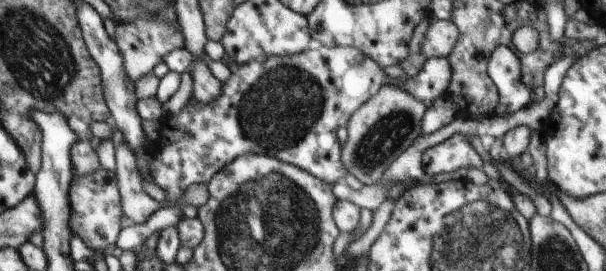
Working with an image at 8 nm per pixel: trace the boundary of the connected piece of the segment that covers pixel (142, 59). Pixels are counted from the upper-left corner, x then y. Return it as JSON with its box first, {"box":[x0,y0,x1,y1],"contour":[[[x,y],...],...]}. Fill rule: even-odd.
{"box":[115,17,184,82],"contour":[[[136,17],[134,21],[116,20],[115,42],[118,44],[124,61],[124,71],[128,79],[136,82],[142,75],[152,72],[155,65],[162,62],[162,59],[172,53],[174,49],[184,49],[184,35],[180,31],[180,25],[172,21],[154,21]]]}

